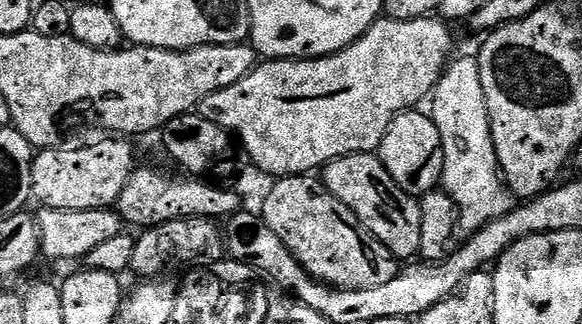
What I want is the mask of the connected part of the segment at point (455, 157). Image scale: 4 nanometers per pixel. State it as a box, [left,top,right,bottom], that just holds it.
[431,58,515,236]

